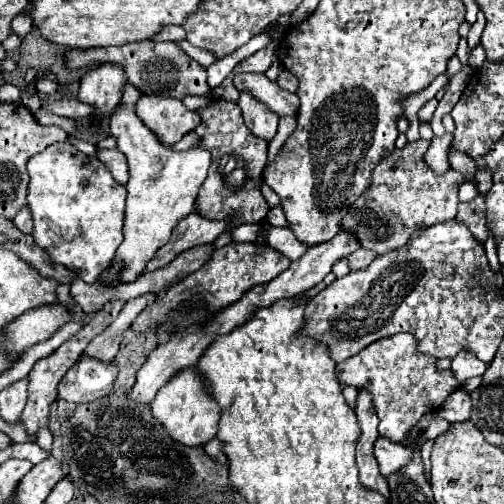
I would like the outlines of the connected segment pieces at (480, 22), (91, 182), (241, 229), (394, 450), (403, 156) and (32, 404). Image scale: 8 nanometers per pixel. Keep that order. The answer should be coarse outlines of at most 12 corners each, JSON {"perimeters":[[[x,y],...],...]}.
{"perimeters":[[[481,10],[476,22],[470,27],[467,41],[471,52],[479,45],[485,27],[485,16]],[[56,142],[28,160],[34,244],[94,284],[126,188]],[[240,224],[234,242],[256,242],[262,224]],[[380,436],[374,444],[382,476],[410,462],[412,452]],[[394,150],[342,230],[378,256],[456,216],[464,176]],[[110,300],[78,334],[28,374],[22,424],[36,436],[48,424],[58,382],[124,300]]]}

